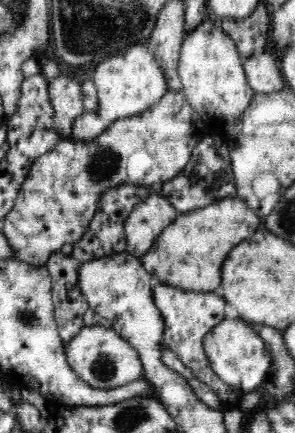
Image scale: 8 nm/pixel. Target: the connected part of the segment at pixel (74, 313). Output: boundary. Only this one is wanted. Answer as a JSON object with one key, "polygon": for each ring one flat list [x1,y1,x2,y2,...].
{"polygon":[[60,250,48,258,46,267,51,275,51,290,59,335,65,344,70,342,85,324,84,313,90,307,77,289,77,270,80,262]]}

